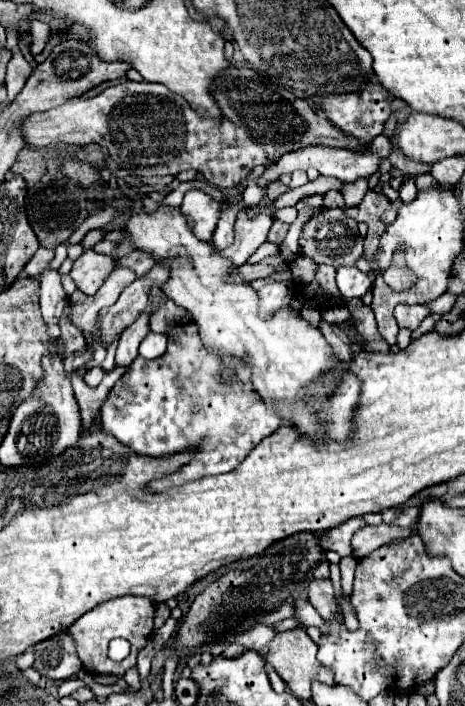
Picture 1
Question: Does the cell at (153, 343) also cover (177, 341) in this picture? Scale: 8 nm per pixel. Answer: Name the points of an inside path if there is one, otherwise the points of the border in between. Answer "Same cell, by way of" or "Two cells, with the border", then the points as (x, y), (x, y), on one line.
Two cells, with the border (139, 355), (142, 358), (145, 358), (146, 360), (155, 360), (161, 358), (166, 353), (167, 350), (167, 335)

